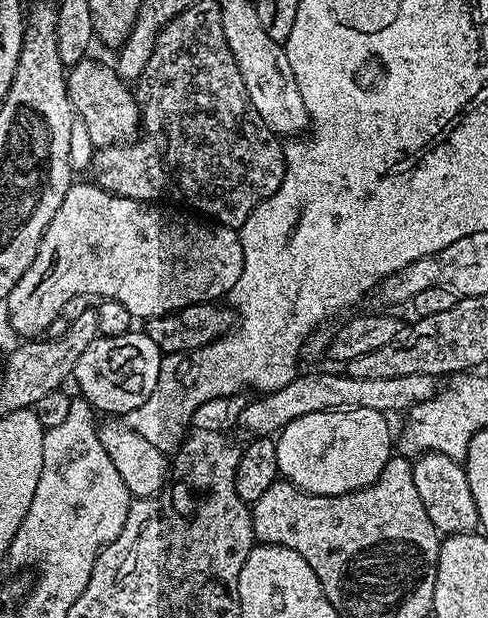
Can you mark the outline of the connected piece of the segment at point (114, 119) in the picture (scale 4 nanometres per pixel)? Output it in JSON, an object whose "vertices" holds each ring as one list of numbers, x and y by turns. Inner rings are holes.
{"vertices":[[93,58,84,59,69,69,66,89,76,115,88,126,95,149,130,142,139,135,138,102,131,85,119,76,117,67,109,68]]}

